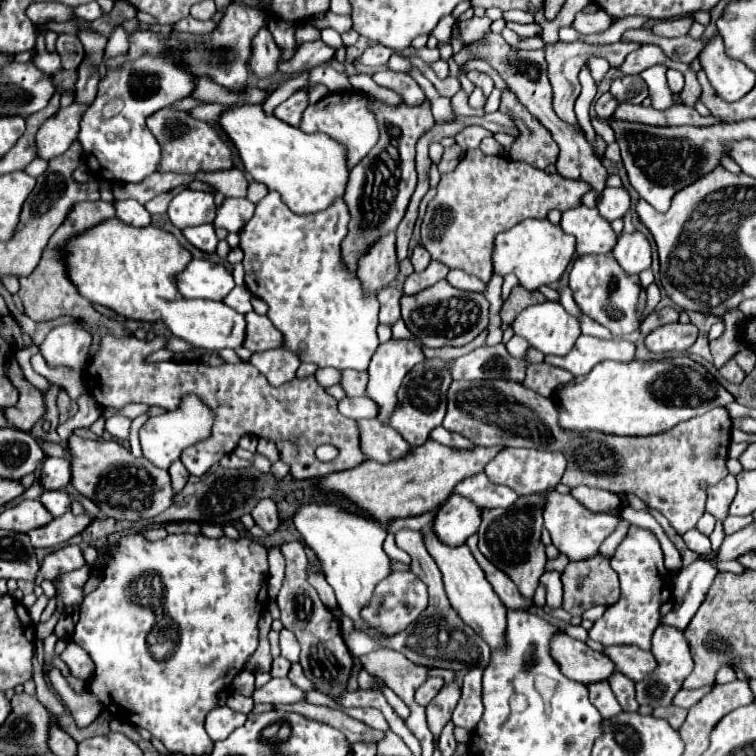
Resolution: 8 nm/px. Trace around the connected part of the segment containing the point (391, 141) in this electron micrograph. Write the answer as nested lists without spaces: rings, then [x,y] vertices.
[[[368,95],[368,107],[374,113],[380,129],[380,139],[376,147],[350,171],[350,179],[346,185],[346,203],[350,207],[350,225],[348,235],[342,243],[344,263],[352,273],[356,273],[356,261],[360,253],[372,245],[380,235],[394,231],[402,221],[408,201],[416,189],[418,173],[416,173],[416,143],[418,139],[432,129],[434,119],[430,113],[430,101],[426,99],[422,105],[410,107],[406,103],[388,105],[372,95]]]

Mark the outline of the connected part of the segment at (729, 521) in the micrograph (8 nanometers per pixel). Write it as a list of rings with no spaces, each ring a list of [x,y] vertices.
[[[752,515],[745,517],[728,516],[723,522],[725,534],[730,535],[732,533],[736,533],[736,531],[740,531],[742,527],[746,527],[746,525],[753,522],[754,519]]]

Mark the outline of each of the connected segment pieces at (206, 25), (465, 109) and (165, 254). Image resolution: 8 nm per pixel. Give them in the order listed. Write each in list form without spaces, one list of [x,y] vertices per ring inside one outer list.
[[[190,15],[172,26],[174,31],[184,31],[194,34],[207,33],[214,30],[218,24],[213,21],[199,21]]]
[[[460,89],[454,97],[452,97],[452,107],[454,107],[454,113],[456,115],[466,115],[466,117],[482,117],[484,115],[484,111],[482,109],[472,109],[470,105],[468,105],[468,99],[464,97],[464,91]]]
[[[120,219],[104,221],[68,243],[68,275],[80,295],[116,311],[124,319],[146,317],[132,321],[160,321],[152,299],[182,299],[174,277],[182,273],[190,259],[192,253],[172,233],[152,225],[136,229]]]

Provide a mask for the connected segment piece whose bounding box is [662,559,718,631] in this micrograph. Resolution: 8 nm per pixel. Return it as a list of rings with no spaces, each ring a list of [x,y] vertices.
[[[698,559],[688,567],[684,567],[674,577],[674,589],[672,589],[674,607],[666,617],[662,617],[662,623],[684,631],[686,623],[690,623],[700,603],[704,601],[704,595],[716,573],[718,571],[704,559]]]

